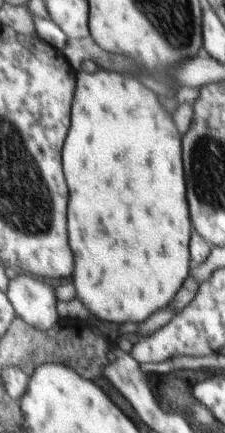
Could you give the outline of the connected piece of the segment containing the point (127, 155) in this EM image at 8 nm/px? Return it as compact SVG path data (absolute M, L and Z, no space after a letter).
M82 69L79 72L79 96L75 96L75 120L71 120L71 140L67 140L67 148L63 148L63 164L67 164L67 184L71 184L71 244L75 244L75 256L79 256L79 268L75 268L73 282L79 300L87 304L89 310L93 310L95 318L101 318L101 321L117 324L144 322L151 314L169 305L189 276L189 238L194 230L189 220L189 204L185 198L181 134L173 122L174 116L165 110L157 96L129 73L104 69L99 69L94 74L87 74Z

